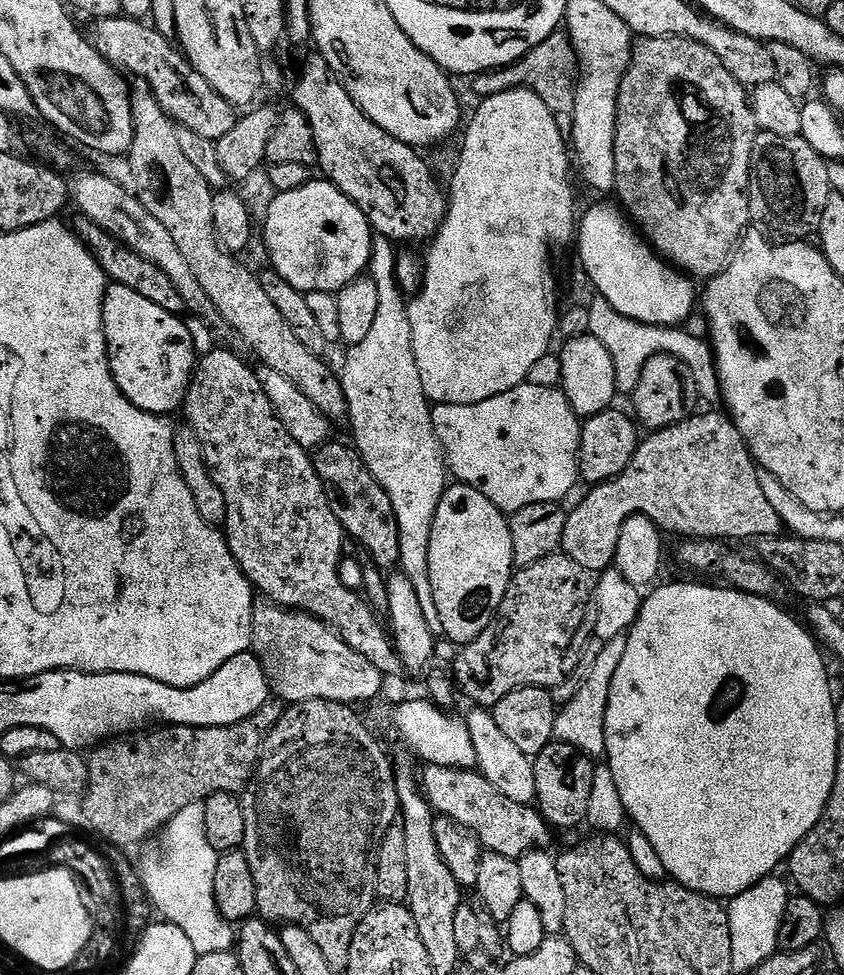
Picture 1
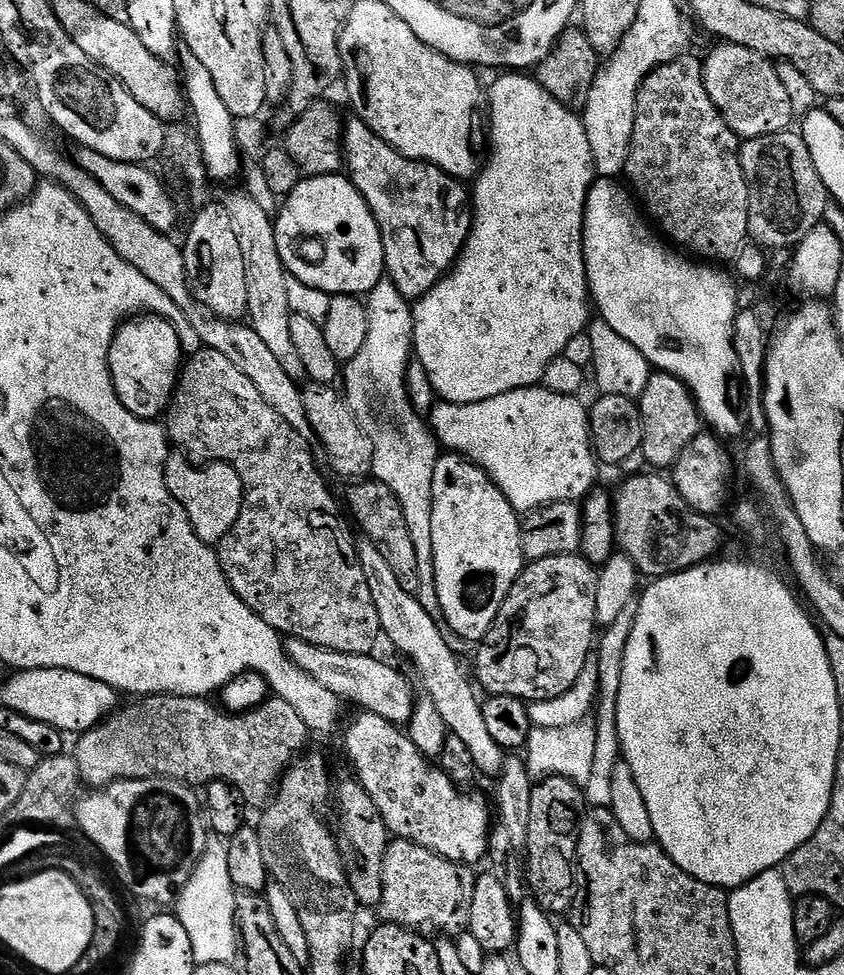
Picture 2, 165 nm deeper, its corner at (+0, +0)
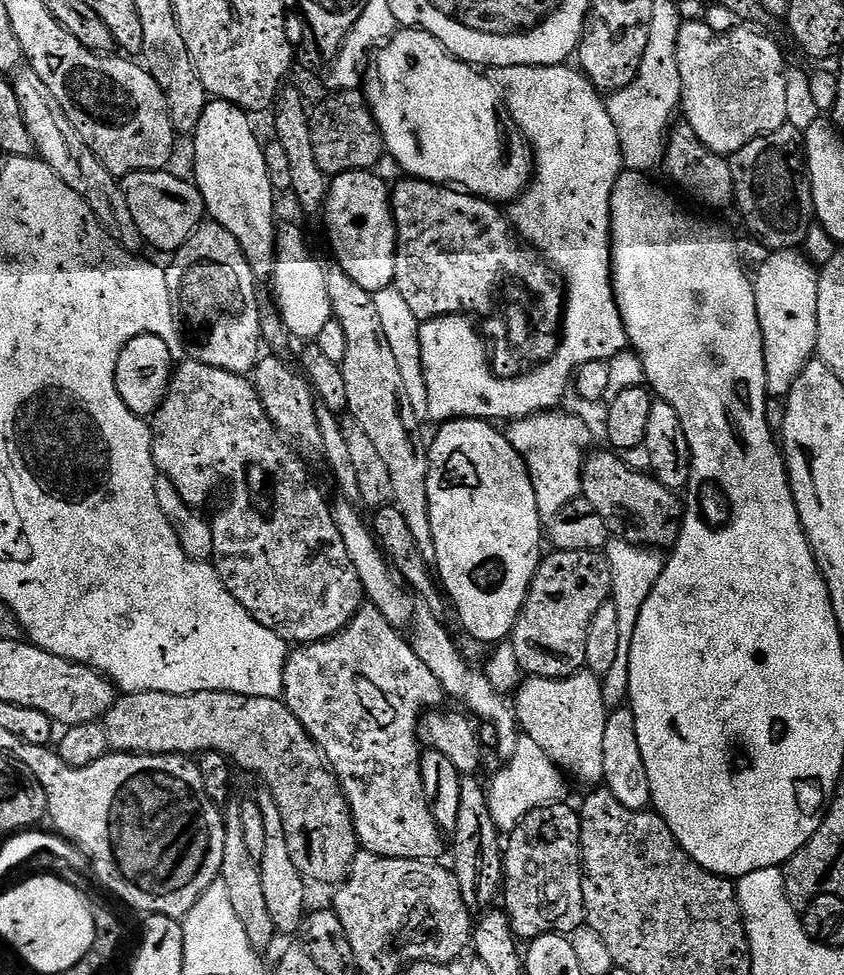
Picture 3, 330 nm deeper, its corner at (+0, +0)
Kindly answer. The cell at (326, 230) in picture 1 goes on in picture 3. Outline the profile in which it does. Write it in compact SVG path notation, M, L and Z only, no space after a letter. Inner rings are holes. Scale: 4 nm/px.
M375 171L347 172L335 177L328 186L328 200L322 209L324 224L328 227L328 240L332 243L332 252L336 255L335 263L341 272L358 282L362 290L378 293L384 288L393 287L394 262L396 261L396 223L392 217L392 202L389 185L384 185Z

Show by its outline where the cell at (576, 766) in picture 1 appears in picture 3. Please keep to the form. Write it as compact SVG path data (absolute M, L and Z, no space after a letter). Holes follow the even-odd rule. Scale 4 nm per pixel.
M568 802L551 804L526 814L507 837L502 852L502 908L511 918L514 934L521 941L571 934L585 923L580 813L570 805Z

